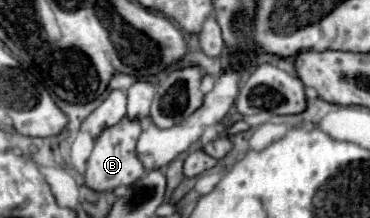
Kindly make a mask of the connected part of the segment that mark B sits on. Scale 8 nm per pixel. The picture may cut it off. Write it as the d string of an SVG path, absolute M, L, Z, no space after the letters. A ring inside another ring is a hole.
M124 116L118 124L106 128L96 138L96 144L94 144L94 150L88 158L88 166L86 166L86 174L84 174L84 182L88 188L92 188L96 192L110 192L118 186L130 186L140 176L144 176L146 168L142 166L142 162L138 160L136 150L134 150L140 132L142 132L142 124Z

